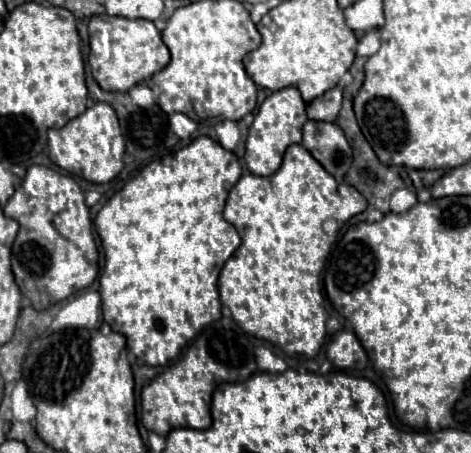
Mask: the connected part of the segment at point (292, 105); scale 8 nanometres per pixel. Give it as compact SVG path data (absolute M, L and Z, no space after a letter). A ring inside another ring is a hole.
M283 88L273 92L271 96L265 98L265 102L259 106L255 120L249 128L247 136L247 152L245 152L245 162L247 168L257 174L257 176L271 176L277 172L277 168L283 162L283 154L291 144L301 142L301 130L303 124L307 122L305 114L305 102L299 94L297 88Z

